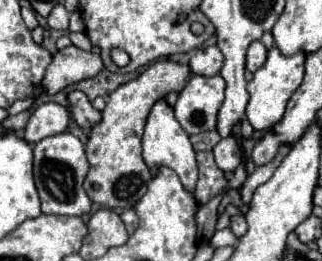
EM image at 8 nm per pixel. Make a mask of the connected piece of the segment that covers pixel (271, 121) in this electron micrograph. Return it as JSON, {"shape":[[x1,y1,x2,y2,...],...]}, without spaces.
{"shape":[[277,47,269,49,265,65,253,73,253,79,247,85,247,91,251,95,247,103,247,119,255,127,255,131,265,131,283,119,287,101,301,85,303,73,305,73,305,53,303,51,287,57]]}

